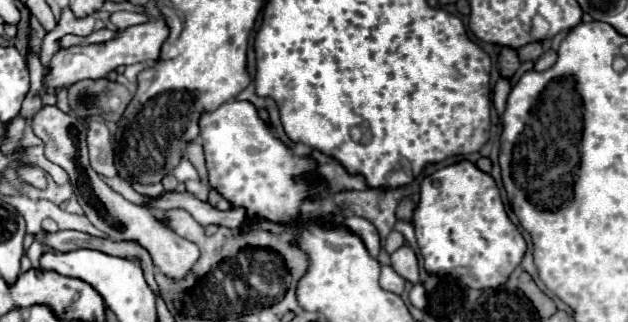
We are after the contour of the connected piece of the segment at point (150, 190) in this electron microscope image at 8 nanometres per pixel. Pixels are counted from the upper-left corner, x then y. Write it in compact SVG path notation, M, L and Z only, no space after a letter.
M135 182L133 188L145 196L159 196L163 192L161 184L139 184L139 182Z

